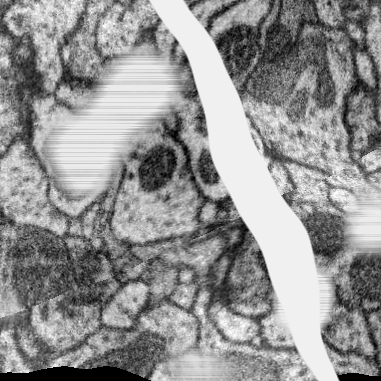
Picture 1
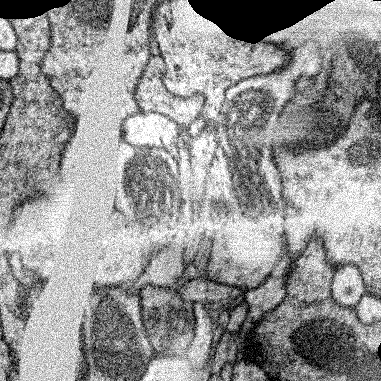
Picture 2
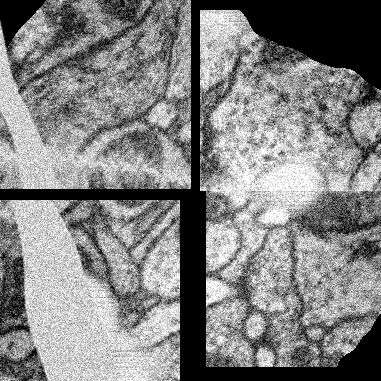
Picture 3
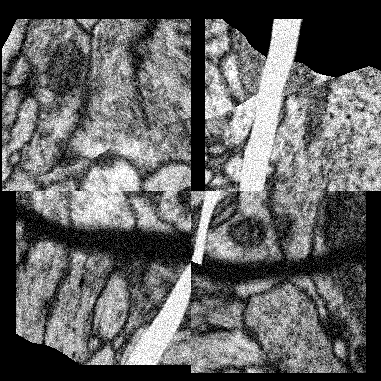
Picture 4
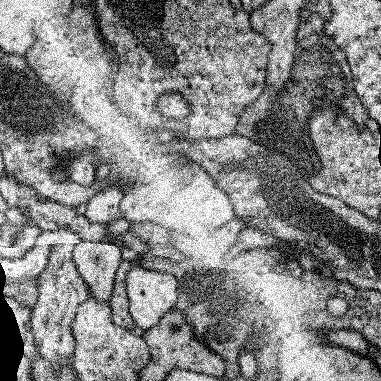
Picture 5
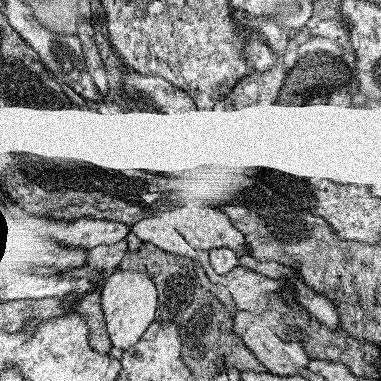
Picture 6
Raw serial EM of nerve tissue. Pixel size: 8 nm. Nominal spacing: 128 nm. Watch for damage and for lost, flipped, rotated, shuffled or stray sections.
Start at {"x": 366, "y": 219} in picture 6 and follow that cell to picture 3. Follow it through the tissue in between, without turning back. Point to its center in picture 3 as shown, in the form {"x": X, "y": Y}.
{"x": 345, "y": 275}

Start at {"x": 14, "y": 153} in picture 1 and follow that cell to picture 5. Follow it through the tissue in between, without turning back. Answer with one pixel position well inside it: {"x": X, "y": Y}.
{"x": 96, "y": 259}

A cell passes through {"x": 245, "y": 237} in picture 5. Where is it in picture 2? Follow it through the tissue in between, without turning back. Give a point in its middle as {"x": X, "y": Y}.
{"x": 196, "y": 291}

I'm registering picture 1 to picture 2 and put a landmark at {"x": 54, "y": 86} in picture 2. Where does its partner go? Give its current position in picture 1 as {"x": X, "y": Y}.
{"x": 27, "y": 47}

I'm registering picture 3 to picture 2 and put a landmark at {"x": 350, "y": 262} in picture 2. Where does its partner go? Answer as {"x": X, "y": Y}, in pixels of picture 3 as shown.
{"x": 268, "y": 314}

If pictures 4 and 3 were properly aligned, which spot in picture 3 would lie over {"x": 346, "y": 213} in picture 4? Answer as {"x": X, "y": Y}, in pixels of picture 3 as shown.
{"x": 316, "y": 220}

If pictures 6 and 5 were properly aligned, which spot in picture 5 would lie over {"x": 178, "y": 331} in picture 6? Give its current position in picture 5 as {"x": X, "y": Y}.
{"x": 209, "y": 311}

